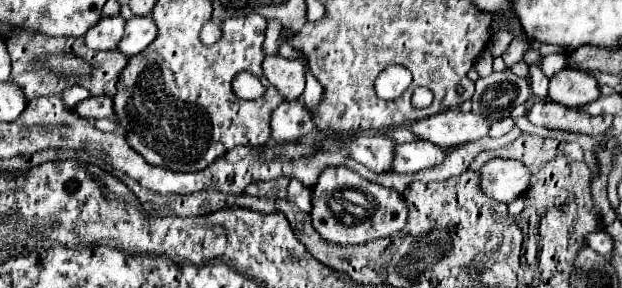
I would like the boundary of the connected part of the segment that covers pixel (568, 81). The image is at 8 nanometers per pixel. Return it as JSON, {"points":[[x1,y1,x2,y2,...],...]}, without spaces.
{"points":[[561,70,549,78,549,98,557,104,579,106,599,96,597,82,581,70]]}

